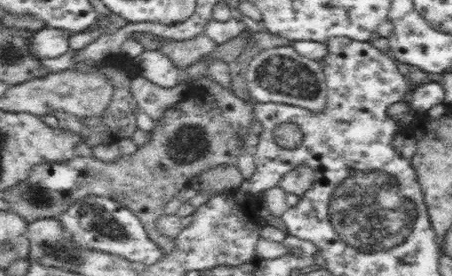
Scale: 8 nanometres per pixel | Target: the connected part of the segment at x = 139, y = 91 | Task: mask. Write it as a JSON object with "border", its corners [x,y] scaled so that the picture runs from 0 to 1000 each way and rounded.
{"border":[[[308,272],[288,297],[288,337],[299,359],[301,391],[319,399],[343,438],[352,435],[372,391],[389,388],[414,322],[405,301],[385,315],[354,315]]]}

